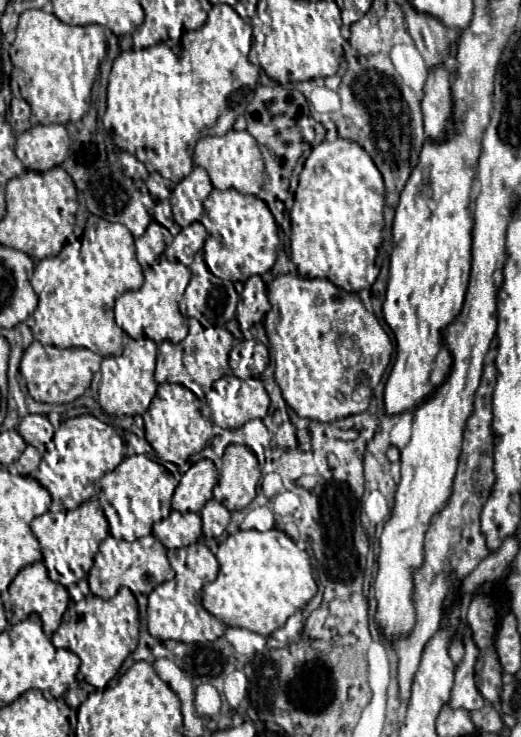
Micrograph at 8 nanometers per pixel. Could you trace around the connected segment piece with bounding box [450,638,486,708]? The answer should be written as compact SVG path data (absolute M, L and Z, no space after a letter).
M472 638L464 642L464 658L456 668L456 680L450 696L452 708L482 708L486 702L474 686L474 664L478 658L478 648Z

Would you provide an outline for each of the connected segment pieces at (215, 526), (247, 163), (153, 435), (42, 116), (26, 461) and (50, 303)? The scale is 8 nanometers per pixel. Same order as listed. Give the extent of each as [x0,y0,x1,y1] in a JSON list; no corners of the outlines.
[[200,500,230,538],[192,130,264,194],[143,384,212,480],[9,10,106,124],[16,445,42,476],[25,218,144,356]]

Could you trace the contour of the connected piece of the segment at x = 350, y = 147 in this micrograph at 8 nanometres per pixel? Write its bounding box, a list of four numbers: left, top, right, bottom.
[290,138,384,292]

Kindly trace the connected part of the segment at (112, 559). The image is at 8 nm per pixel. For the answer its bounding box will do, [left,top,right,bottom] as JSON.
[88,536,174,604]

